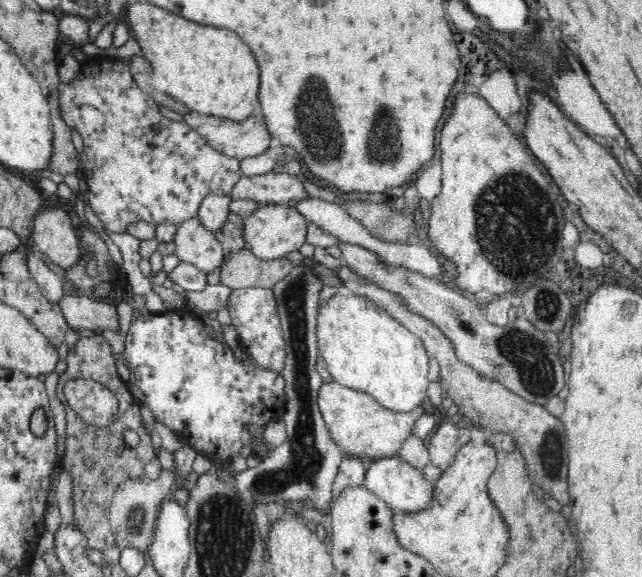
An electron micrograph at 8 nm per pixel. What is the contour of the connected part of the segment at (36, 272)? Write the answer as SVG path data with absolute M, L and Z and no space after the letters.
M37 252L26 254L26 265L39 286L40 292L50 303L60 303L65 294L64 282L56 272L42 260Z

